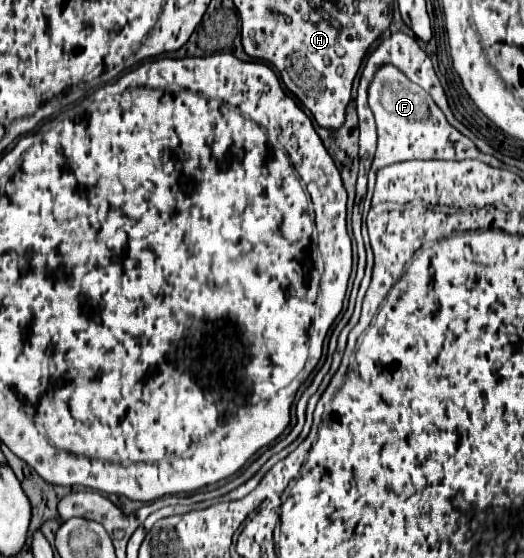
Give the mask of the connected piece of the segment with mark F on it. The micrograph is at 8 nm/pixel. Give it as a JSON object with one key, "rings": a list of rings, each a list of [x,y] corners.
{"rings":[[[385,63],[377,67],[373,81],[367,91],[367,103],[375,115],[377,123],[377,153],[369,171],[369,193],[373,191],[375,173],[381,167],[387,167],[397,161],[409,161],[409,159],[479,159],[491,167],[507,167],[505,163],[497,161],[491,155],[481,153],[471,139],[461,135],[453,125],[447,123],[445,115],[439,111],[431,95],[427,95],[419,85],[409,81],[401,69],[395,69],[395,65]]]}

